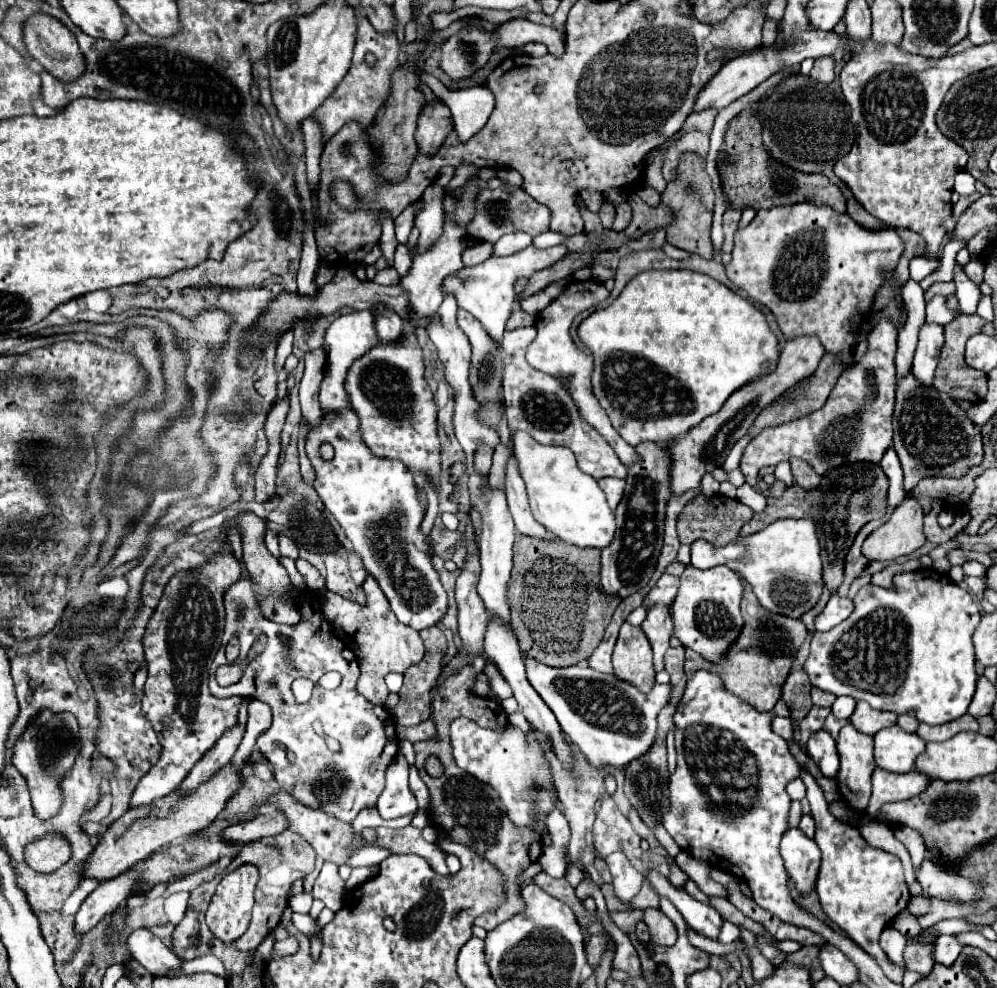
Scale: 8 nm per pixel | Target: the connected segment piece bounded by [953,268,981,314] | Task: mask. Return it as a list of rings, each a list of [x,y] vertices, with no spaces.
[[[955,268],[955,286],[957,286],[957,298],[959,298],[959,308],[963,314],[973,314],[979,302],[979,288],[965,276],[961,268]]]

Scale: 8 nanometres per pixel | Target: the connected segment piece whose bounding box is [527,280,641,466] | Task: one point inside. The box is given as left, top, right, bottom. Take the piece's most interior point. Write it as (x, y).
(553, 351)

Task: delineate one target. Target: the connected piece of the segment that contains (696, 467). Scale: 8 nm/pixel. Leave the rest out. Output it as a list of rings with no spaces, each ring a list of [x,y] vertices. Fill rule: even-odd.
[[[801,336],[801,338],[787,340],[779,352],[779,362],[773,372],[763,374],[763,376],[747,382],[745,386],[741,386],[737,392],[733,392],[729,396],[729,400],[723,404],[723,408],[719,412],[715,412],[713,416],[707,416],[701,424],[697,424],[687,434],[679,436],[673,444],[669,444],[671,456],[673,456],[671,490],[675,494],[683,494],[685,490],[695,488],[701,482],[703,474],[711,472],[713,468],[719,468],[725,462],[731,446],[741,436],[747,434],[747,430],[751,428],[757,414],[767,404],[771,404],[777,396],[781,396],[785,390],[789,390],[797,380],[809,376],[817,368],[823,354],[825,354],[825,350],[823,350],[821,342],[817,340],[817,336]]]

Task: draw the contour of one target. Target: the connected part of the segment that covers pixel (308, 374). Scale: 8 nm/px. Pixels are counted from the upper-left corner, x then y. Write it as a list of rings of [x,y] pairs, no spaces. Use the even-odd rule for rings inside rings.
[[[309,352],[305,356],[305,374],[299,384],[299,400],[303,420],[307,422],[309,430],[317,428],[323,420],[323,410],[319,406],[319,386],[325,374],[323,366],[323,352]]]

